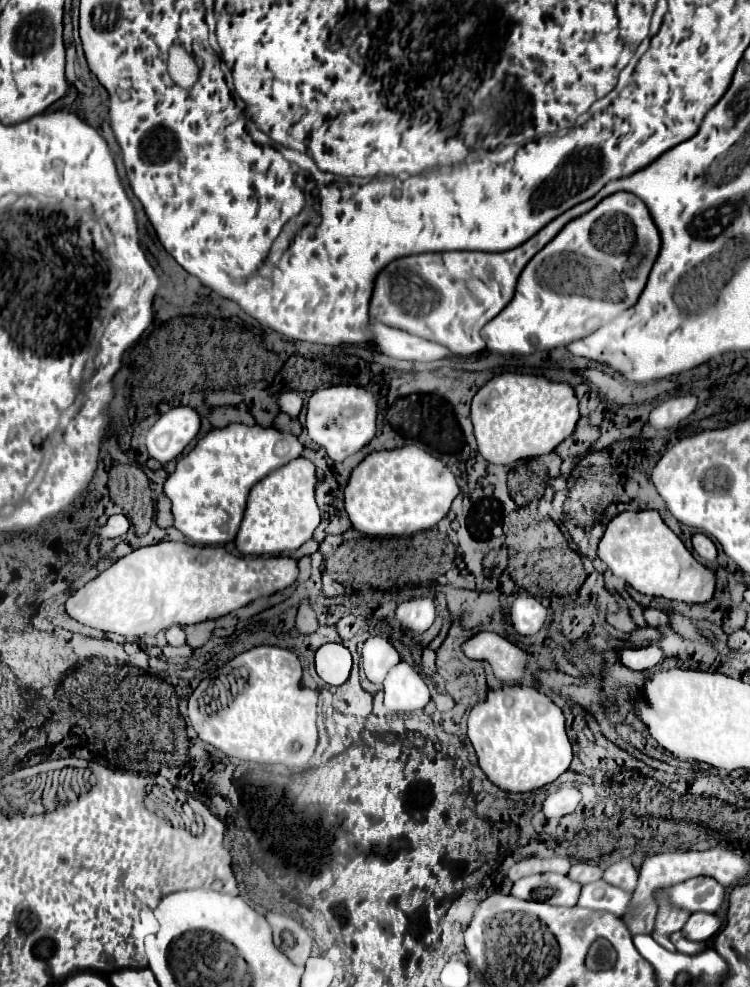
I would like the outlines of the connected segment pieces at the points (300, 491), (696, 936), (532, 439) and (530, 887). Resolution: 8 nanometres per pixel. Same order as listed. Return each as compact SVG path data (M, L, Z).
M297 457L261 479L249 493L245 517L235 539L239 553L281 555L295 551L309 541L321 521L319 505L315 501L315 483L315 465L305 457Z
M693 913L683 925L681 933L687 933L691 941L709 941L721 929L721 925L723 921L713 913Z
M503 373L487 381L471 401L471 421L479 453L497 465L551 453L567 439L579 421L579 405L571 385L553 383L539 375Z
M543 873L523 877L513 883L511 895L521 897L527 901L543 901L561 907L573 907L579 899L581 885L571 881L567 875L557 873Z

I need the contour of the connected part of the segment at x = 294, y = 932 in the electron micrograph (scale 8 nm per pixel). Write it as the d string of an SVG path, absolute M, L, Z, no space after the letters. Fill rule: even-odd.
M267 913L267 921L273 927L275 945L295 965L305 965L305 961L313 949L313 939L307 933L307 929L299 921L291 919L287 915L279 915L279 913Z

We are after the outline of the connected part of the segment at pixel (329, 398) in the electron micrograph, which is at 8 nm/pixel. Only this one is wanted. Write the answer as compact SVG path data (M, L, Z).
M339 385L339 387L327 387L321 391L315 391L307 403L305 427L309 437L317 445L321 445L335 463L341 463L375 437L377 401L367 389L355 387L355 385Z

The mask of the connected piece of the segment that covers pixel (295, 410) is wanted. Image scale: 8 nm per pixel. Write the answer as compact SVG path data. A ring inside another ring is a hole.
M289 391L289 393L281 393L279 399L277 399L277 405L279 405L279 411L289 415L291 419L297 419L299 413L301 413L301 407L303 407L303 399L299 393L295 391Z

